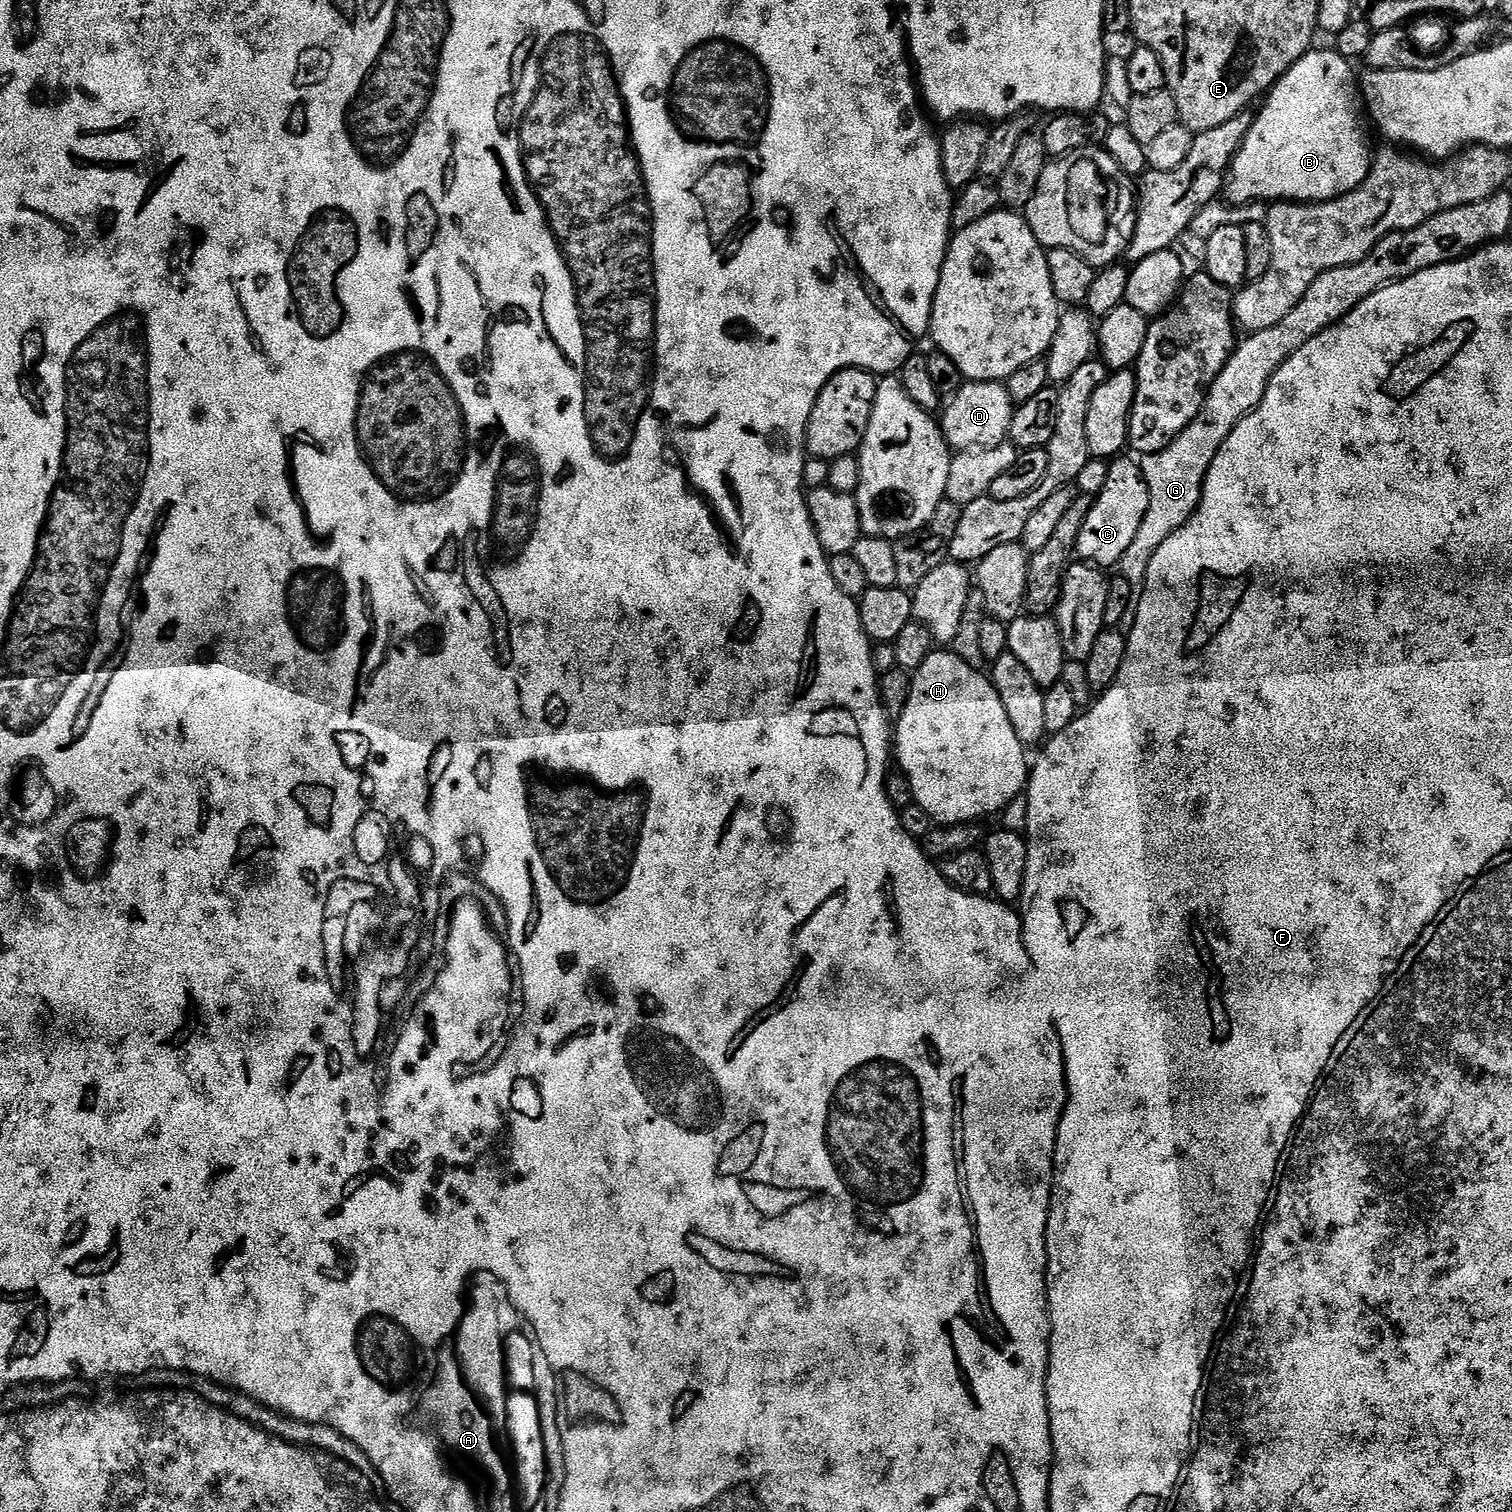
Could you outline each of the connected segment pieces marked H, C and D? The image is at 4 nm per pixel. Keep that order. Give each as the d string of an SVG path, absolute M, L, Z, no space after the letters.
M934 650L922 662L922 666L915 669L912 676L912 689L910 698L906 702L906 710L894 724L894 756L900 759L900 768L904 771L904 776L908 779L908 788L912 791L912 796L916 799L916 804L925 812L926 815L940 826L951 826L954 824L970 824L973 822L983 821L983 816L992 816L995 812L1000 812L1016 795L1025 791L1028 777L1030 775L1030 760L1024 757L1026 746L1023 744L1018 735L1014 732L1014 726L1011 725L1010 718L1007 717L1006 709L1002 704L1002 699L998 698L996 687L993 686L991 679L984 676L976 668L971 668L966 661L954 653L952 650Z
M1116 458L1109 463L1106 474L1106 486L1097 494L1092 502L1090 514L1086 514L1086 522L1082 522L1082 530L1078 534L1074 552L1081 561L1087 562L1101 570L1119 565L1122 554L1130 547L1130 542L1138 534L1142 526L1142 518L1146 518L1146 510L1150 506L1150 490L1144 477L1143 467L1132 460Z
M969 380L943 405L938 423L949 449L989 448L1008 440L1014 401L1007 383L998 380Z

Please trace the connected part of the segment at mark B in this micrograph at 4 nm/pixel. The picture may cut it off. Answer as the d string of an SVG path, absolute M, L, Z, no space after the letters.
M1310 50L1277 84L1273 84L1266 99L1259 105L1260 113L1255 113L1244 145L1236 151L1228 170L1226 196L1233 205L1250 204L1252 201L1334 200L1354 190L1368 177L1374 152L1368 149L1369 125L1366 123L1366 108L1358 91L1357 73L1352 73L1353 65L1339 52L1316 51Z

